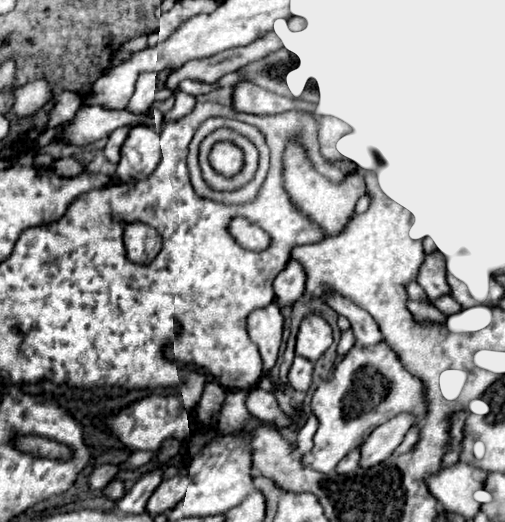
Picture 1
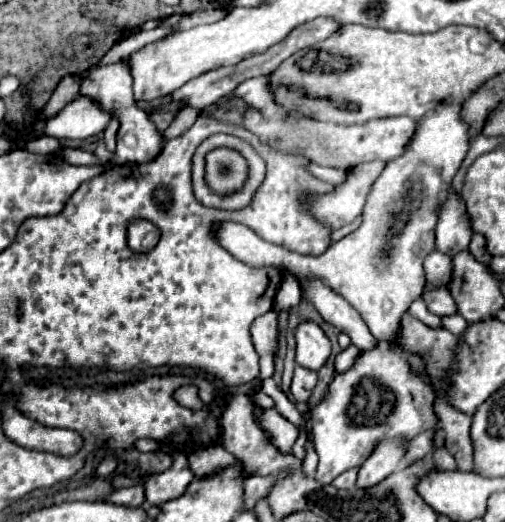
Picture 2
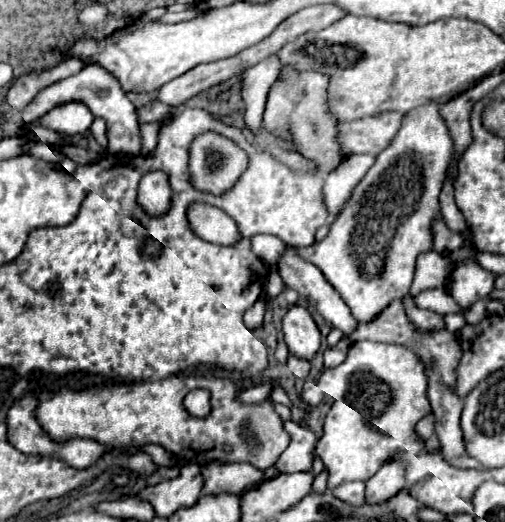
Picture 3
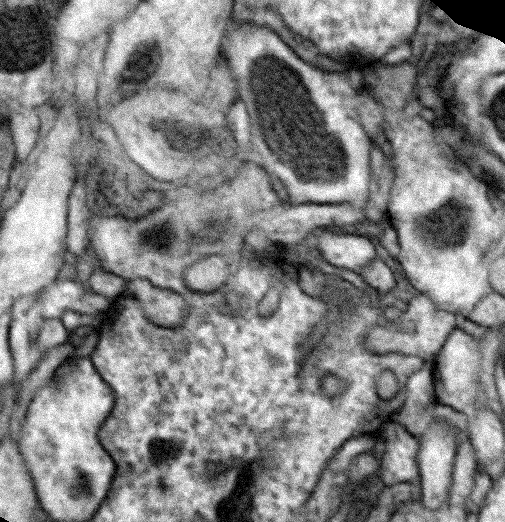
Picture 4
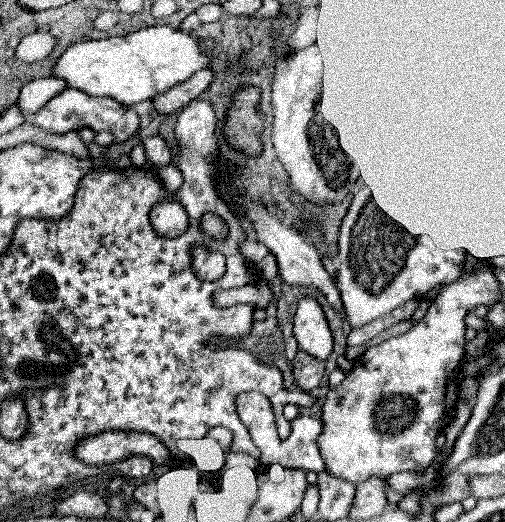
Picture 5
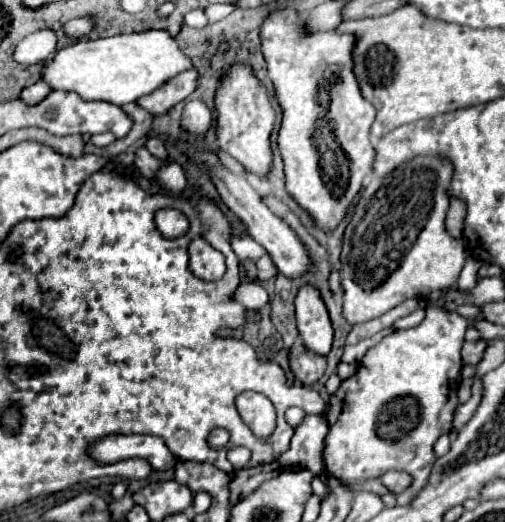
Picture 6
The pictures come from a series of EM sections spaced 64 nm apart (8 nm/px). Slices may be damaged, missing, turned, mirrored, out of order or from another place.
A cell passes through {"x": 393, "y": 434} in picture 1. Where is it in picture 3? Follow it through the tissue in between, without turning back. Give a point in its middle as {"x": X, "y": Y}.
{"x": 382, "y": 487}

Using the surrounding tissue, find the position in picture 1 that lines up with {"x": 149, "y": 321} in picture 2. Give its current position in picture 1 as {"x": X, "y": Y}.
{"x": 149, "y": 334}

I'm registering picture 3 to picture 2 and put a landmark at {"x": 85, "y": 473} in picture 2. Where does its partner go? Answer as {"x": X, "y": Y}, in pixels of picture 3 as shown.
{"x": 95, "y": 481}

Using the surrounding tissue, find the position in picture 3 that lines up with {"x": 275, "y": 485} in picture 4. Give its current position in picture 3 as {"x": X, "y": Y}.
{"x": 84, "y": 406}

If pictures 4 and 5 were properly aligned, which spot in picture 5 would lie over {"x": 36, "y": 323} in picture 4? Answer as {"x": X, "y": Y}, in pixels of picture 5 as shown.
{"x": 86, "y": 110}

